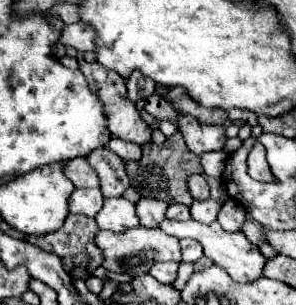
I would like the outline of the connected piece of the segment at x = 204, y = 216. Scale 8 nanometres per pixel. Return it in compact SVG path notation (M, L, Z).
M207 199L207 201L193 201L191 205L191 219L199 221L199 223L213 223L217 219L217 213L219 213L221 205L213 199Z

